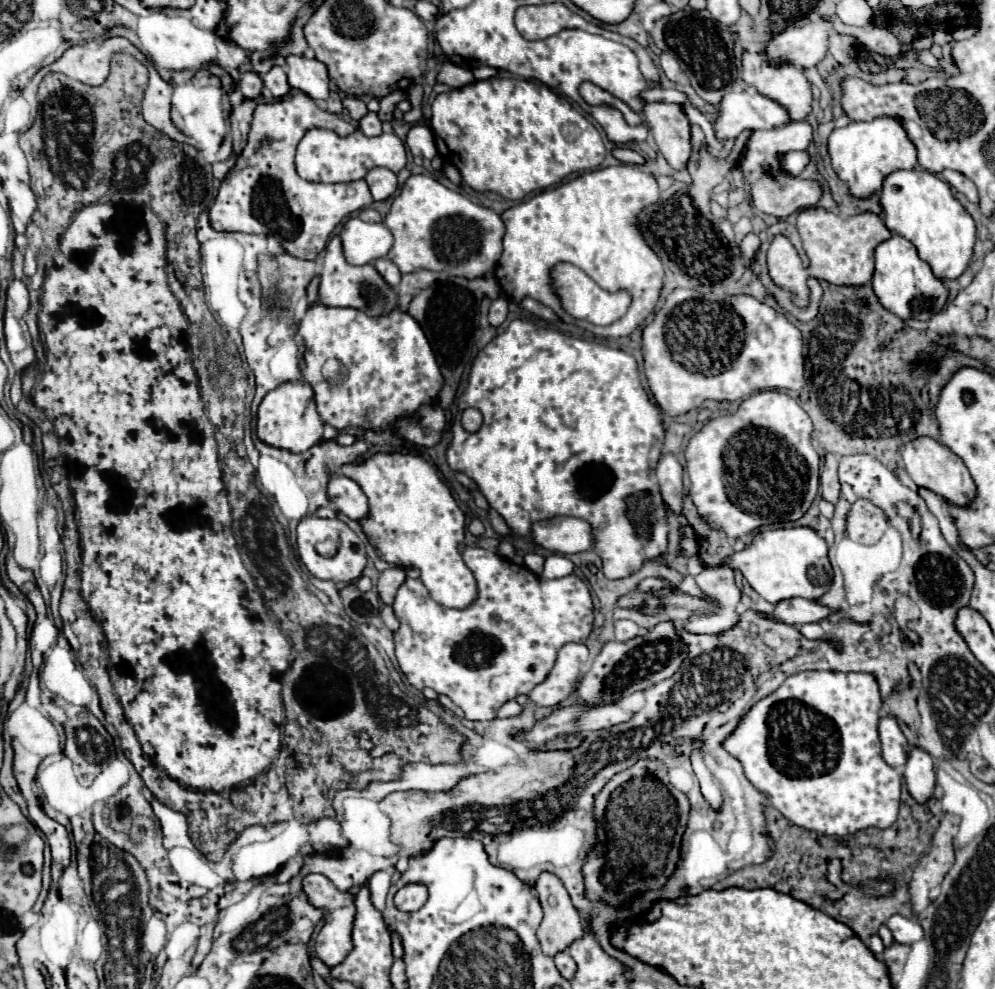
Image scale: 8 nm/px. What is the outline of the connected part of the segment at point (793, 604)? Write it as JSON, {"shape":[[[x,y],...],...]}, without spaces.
{"shape":[[[792,598],[792,600],[778,602],[770,618],[786,624],[806,624],[806,622],[822,622],[832,614],[834,610],[830,610],[828,606],[822,606],[818,602],[810,602],[804,598]]]}

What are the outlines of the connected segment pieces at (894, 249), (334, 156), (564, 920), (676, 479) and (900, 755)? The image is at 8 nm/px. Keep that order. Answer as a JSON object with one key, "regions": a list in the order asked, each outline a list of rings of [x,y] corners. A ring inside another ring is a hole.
{"regions":[[[[894,234],[876,248],[876,270],[872,276],[872,288],[880,304],[902,320],[928,320],[938,314],[948,300],[946,286],[932,274],[930,266],[920,260],[916,248],[902,236]]],[[[310,130],[298,144],[298,152],[296,152],[298,174],[310,182],[328,182],[328,184],[350,182],[350,180],[364,178],[366,172],[376,166],[388,168],[396,174],[406,166],[406,148],[396,134],[380,134],[380,136],[370,138],[370,136],[364,136],[362,132],[354,132],[346,138],[340,138],[332,130],[318,132],[314,136]],[[328,156],[330,156],[332,168],[328,168]]],[[[542,872],[534,884],[536,892],[538,892],[538,898],[542,902],[542,908],[544,908],[544,918],[542,918],[542,924],[540,928],[536,930],[536,936],[540,940],[540,946],[544,950],[544,954],[548,956],[554,956],[562,950],[566,950],[572,940],[580,938],[584,934],[584,928],[582,928],[582,916],[578,914],[578,910],[574,908],[564,884],[560,882],[560,878],[552,872]]],[[[662,454],[656,466],[656,478],[666,506],[674,512],[682,512],[682,466],[674,454]]],[[[882,716],[878,722],[882,756],[890,766],[904,766],[908,758],[908,740],[904,738],[894,716]]]]}

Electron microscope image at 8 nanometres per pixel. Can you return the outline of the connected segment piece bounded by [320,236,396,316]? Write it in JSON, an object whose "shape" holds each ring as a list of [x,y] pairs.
{"shape":[[[334,236],[324,254],[324,270],[320,274],[320,302],[324,306],[334,306],[334,308],[358,308],[364,310],[370,316],[380,316],[388,314],[392,308],[396,308],[396,294],[390,290],[390,286],[382,280],[382,276],[376,272],[374,266],[352,266],[344,260],[342,254],[342,244],[340,238]]]}

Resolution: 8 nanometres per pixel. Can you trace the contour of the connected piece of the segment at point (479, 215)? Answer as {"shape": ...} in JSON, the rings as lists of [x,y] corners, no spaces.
{"shape":[[[410,176],[384,220],[394,234],[394,246],[388,258],[402,274],[426,268],[464,278],[480,278],[494,270],[502,252],[502,218],[494,210],[478,206],[460,192],[446,188],[432,176]]]}

